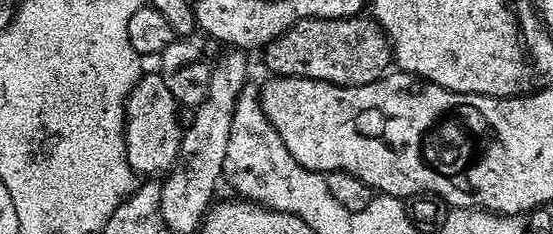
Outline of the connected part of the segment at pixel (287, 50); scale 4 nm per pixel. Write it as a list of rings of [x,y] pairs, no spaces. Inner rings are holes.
[[[370,17],[302,19],[261,52],[271,76],[295,75],[341,87],[359,87],[382,78],[392,67],[390,39]]]

